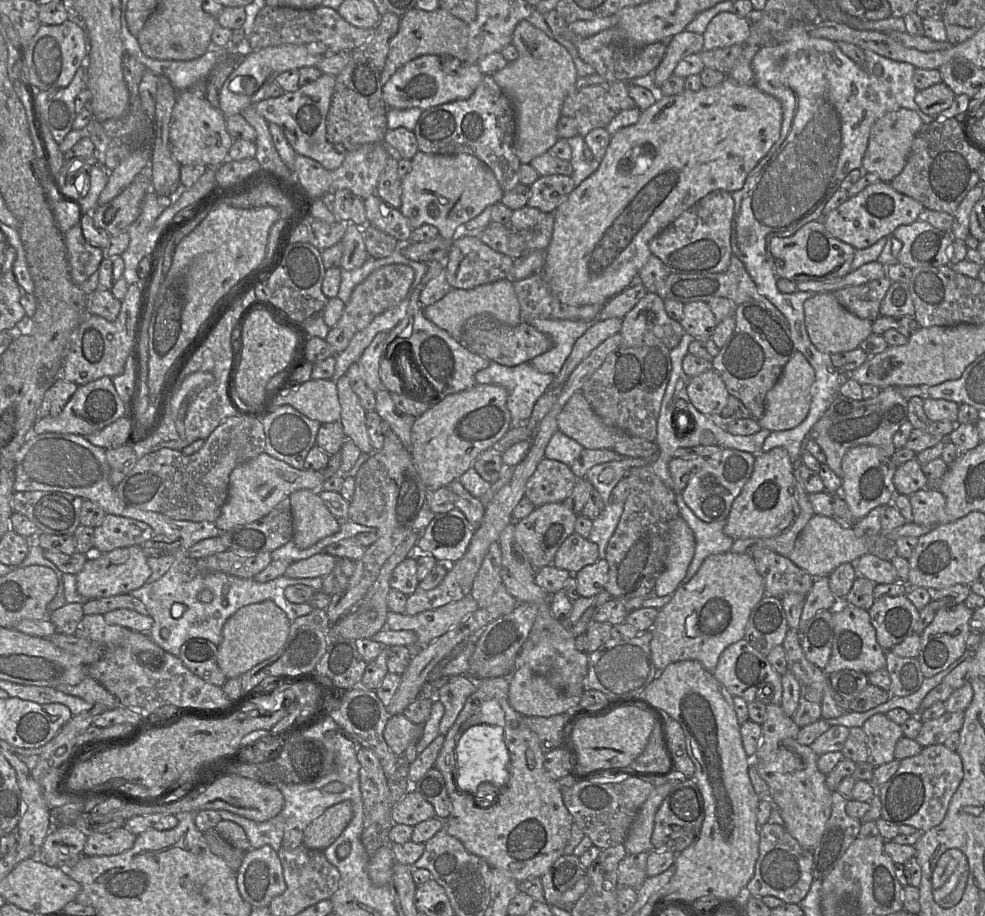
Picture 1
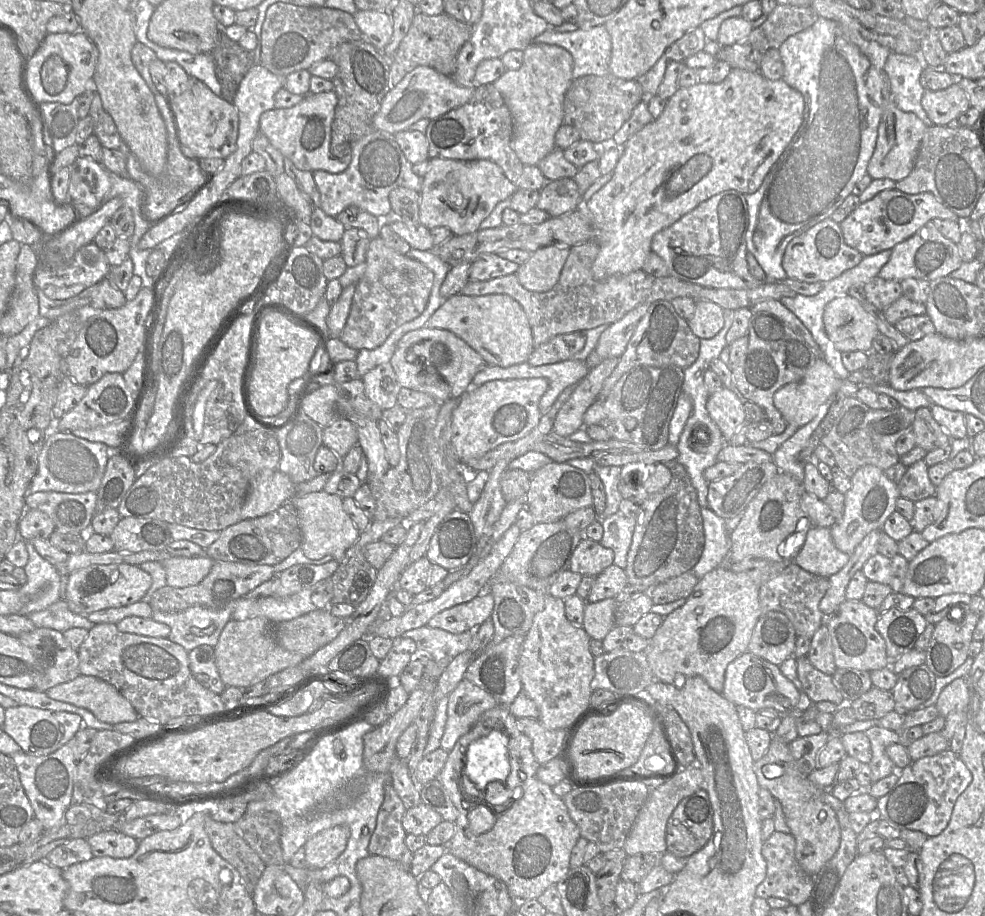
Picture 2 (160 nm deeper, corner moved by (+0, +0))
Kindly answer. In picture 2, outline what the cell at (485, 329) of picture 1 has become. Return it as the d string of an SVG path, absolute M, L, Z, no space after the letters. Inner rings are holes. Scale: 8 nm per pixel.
M583 332L560 334L533 349L527 364L540 366L572 360L586 344Z

